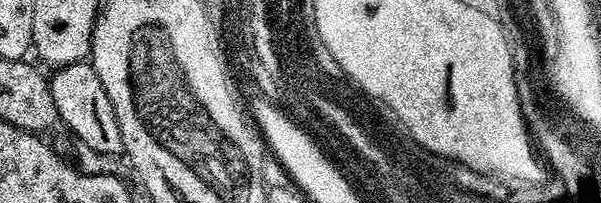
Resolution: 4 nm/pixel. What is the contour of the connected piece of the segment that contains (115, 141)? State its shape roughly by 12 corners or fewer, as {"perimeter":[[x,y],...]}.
{"perimeter":[[92,64],[57,68],[54,107],[69,134],[123,154],[110,95]]}

